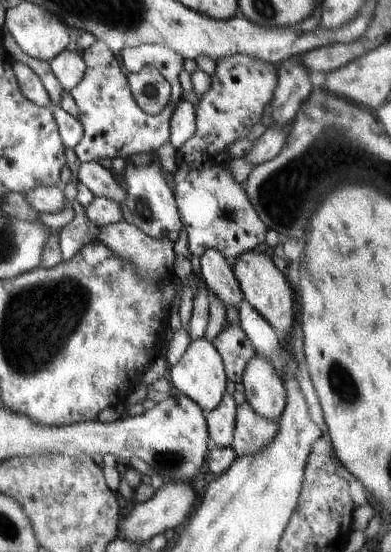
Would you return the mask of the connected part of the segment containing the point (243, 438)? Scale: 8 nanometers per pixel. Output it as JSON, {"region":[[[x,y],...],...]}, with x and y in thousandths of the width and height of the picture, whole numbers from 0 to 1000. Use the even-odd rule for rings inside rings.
{"region":[[[627,728],[606,739],[591,810],[609,828],[655,822],[670,810],[703,795],[711,781],[711,768],[670,757]]]}

